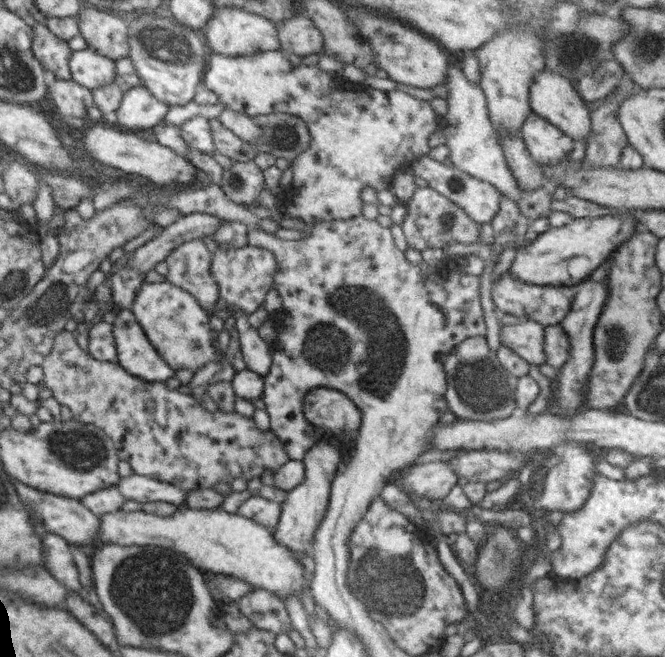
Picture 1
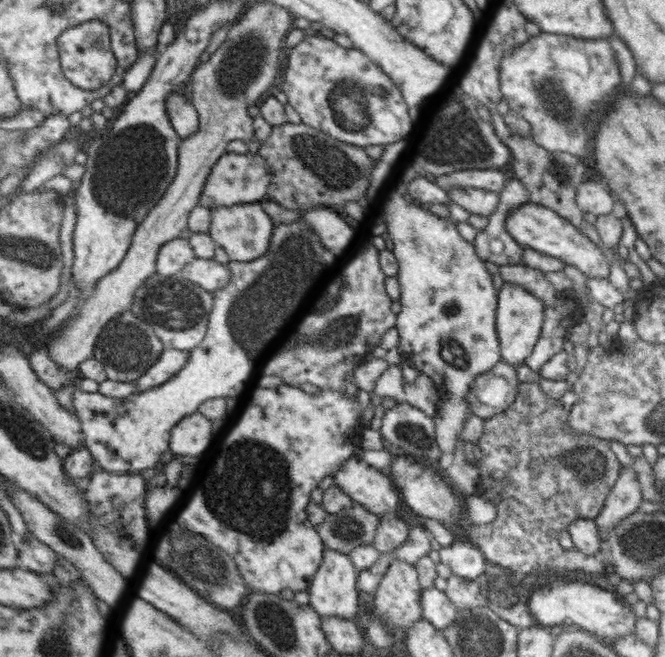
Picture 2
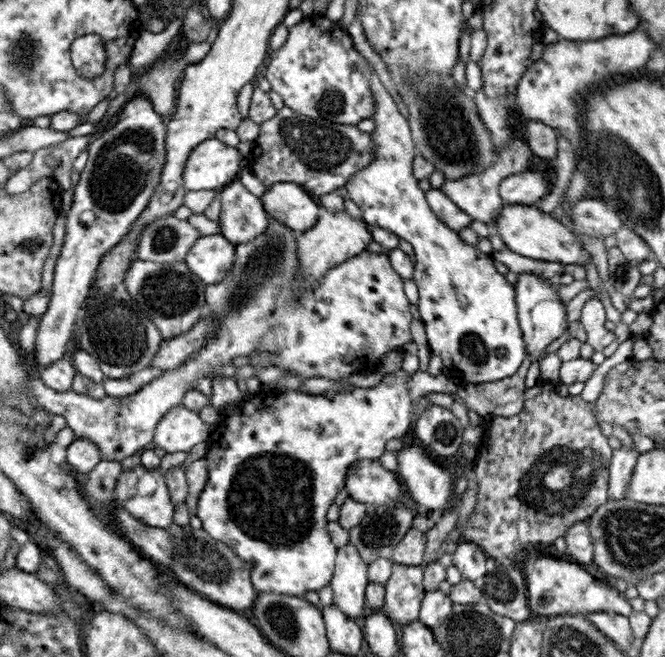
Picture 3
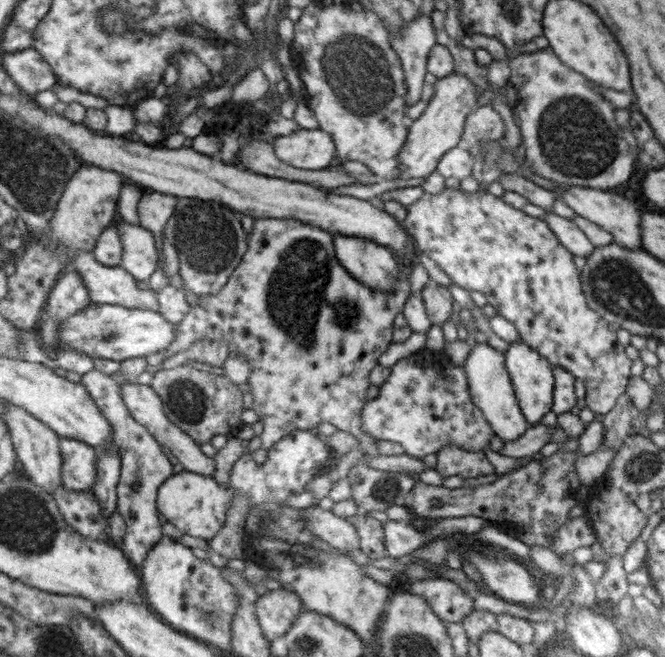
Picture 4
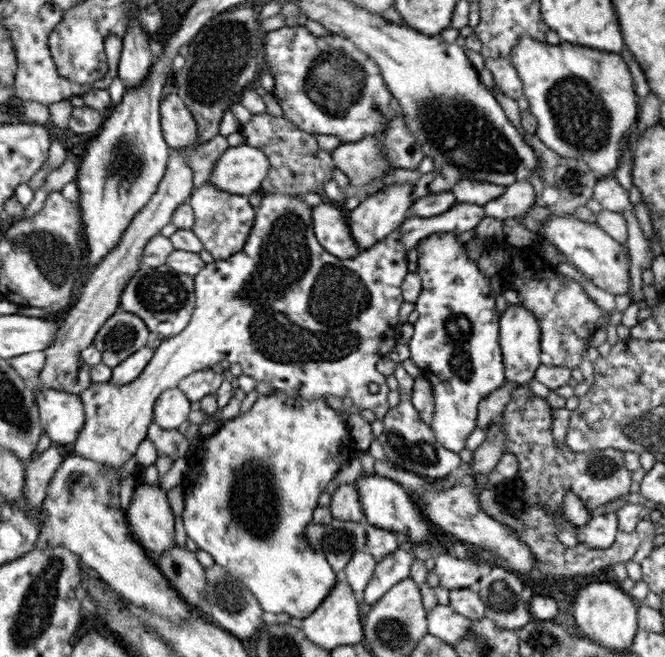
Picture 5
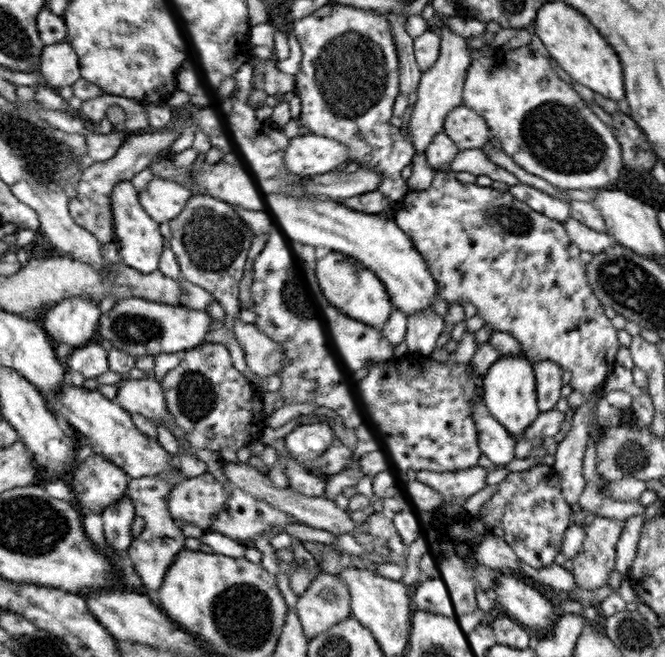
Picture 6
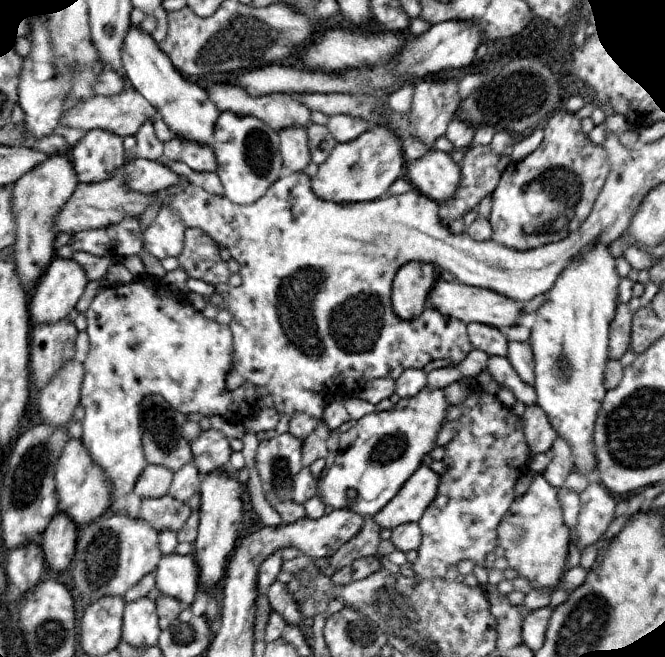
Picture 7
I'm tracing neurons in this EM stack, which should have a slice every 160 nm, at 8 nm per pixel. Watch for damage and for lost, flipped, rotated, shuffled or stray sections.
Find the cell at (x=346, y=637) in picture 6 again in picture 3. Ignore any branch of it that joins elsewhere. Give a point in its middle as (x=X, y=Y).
(x=350, y=575)

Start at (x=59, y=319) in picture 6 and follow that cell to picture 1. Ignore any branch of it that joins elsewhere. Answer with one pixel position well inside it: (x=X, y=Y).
(x=579, y=325)

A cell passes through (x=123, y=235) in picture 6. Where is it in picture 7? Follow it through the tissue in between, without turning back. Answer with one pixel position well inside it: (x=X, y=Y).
(x=295, y=156)

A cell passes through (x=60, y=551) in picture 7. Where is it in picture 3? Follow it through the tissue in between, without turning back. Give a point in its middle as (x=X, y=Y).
(x=344, y=636)

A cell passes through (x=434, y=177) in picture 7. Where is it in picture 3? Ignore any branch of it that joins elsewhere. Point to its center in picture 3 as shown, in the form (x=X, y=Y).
(x=211, y=165)

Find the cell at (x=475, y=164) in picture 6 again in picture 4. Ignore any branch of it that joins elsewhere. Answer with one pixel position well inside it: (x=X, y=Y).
(x=538, y=196)

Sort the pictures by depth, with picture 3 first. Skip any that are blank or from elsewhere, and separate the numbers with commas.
3, 2, 5, 7, 1, 4, 6

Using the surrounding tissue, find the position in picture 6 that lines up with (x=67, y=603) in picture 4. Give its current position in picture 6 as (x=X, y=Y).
(x=72, y=606)

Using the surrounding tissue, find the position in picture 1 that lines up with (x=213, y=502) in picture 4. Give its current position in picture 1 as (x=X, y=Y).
(x=386, y=130)

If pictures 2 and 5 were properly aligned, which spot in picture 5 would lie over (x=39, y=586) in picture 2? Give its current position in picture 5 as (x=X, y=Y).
(x=11, y=572)

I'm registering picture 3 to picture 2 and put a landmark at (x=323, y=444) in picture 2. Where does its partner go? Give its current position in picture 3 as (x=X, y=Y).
(x=349, y=454)

